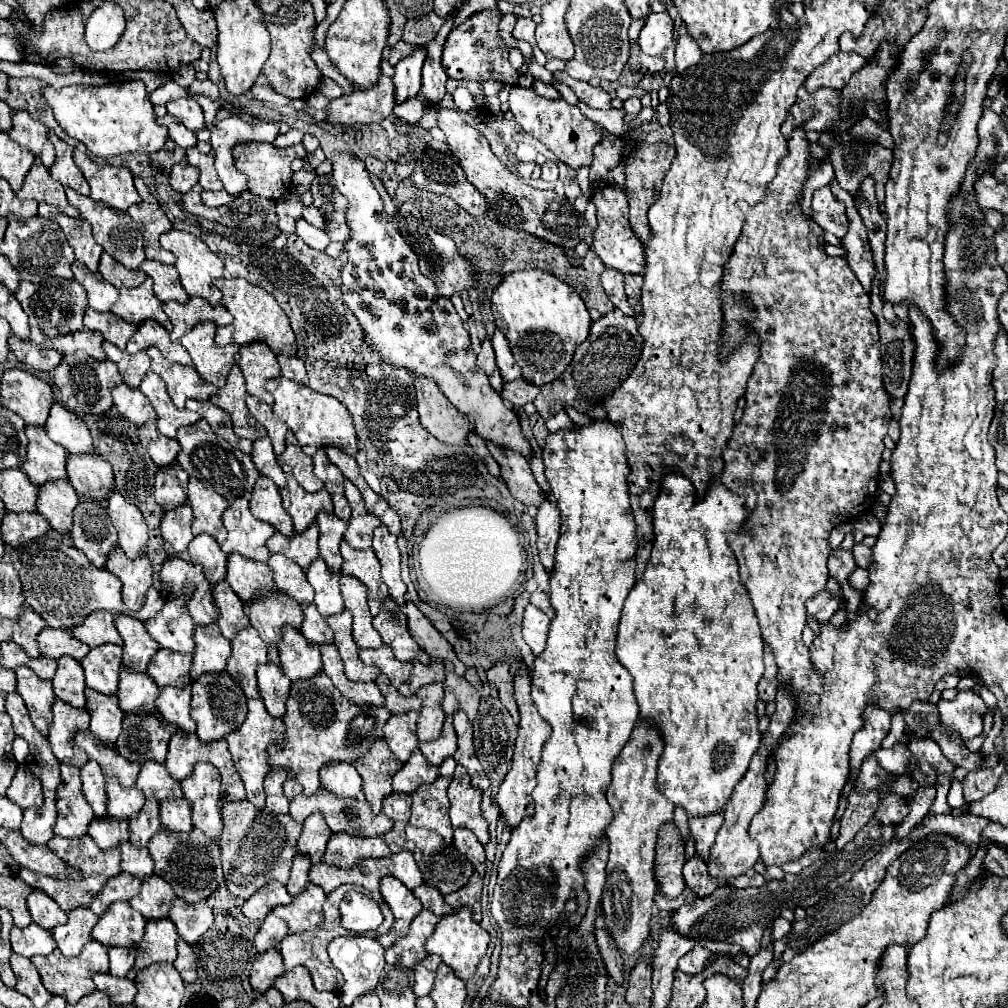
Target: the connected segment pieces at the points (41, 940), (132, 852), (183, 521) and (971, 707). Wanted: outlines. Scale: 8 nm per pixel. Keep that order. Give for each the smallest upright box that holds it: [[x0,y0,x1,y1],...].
[[11,922,57,956],[119,842,153,880],[161,504,193,554],[937,690,987,742]]

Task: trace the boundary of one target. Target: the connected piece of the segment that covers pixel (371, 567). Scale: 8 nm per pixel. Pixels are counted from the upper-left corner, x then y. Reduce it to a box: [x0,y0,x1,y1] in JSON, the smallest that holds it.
[341,540,389,616]

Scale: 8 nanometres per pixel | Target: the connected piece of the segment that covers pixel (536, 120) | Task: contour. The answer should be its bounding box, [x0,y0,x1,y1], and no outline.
[509,86,605,170]

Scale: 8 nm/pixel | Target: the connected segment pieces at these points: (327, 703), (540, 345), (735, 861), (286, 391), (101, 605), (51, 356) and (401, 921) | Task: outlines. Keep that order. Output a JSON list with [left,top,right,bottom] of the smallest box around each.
[[265,672,389,814],[491,270,591,386],[707,688,797,886],[265,376,357,456],[19,536,129,628],[9,334,61,372],[377,876,423,948]]

